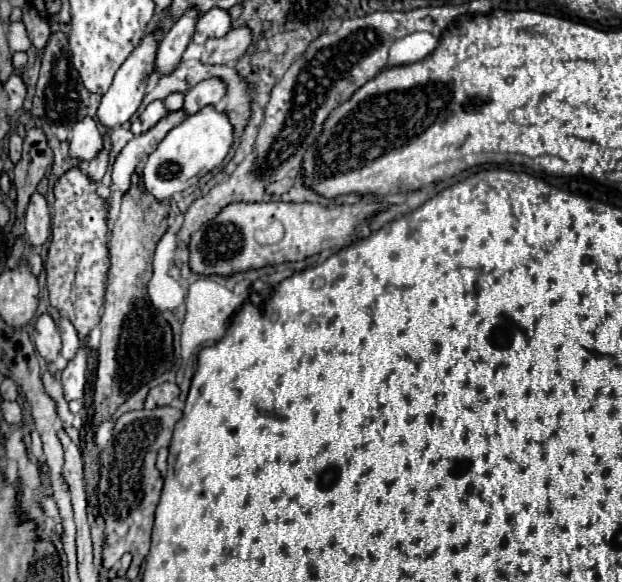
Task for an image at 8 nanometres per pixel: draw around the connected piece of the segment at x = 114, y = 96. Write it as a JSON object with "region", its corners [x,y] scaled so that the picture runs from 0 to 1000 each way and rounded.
{"region":[[[251,45],[241,58],[235,58],[225,76],[212,86],[212,93],[199,103],[199,110],[190,117],[186,131],[183,131],[183,141],[177,148],[177,155],[164,165],[164,175],[158,182],[158,192],[154,192],[154,206],[167,216],[167,220],[183,220],[183,216],[193,216],[199,210],[206,210],[212,203],[212,196],[222,189],[232,162],[235,162],[235,148],[238,148],[238,137],[241,137],[241,127],[248,124],[248,103],[251,103],[251,89],[254,89],[254,79],[257,79],[257,69],[260,69],[260,55],[257,48]]]}

